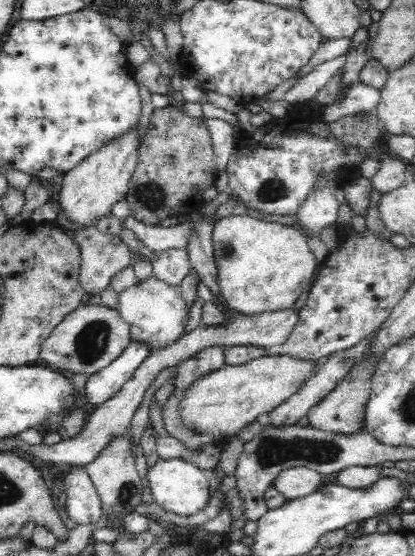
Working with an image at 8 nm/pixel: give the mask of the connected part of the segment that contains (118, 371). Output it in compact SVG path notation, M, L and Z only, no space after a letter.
M131 341L129 347L107 367L99 369L95 375L89 377L85 385L85 395L89 405L97 409L107 403L111 397L117 397L123 385L133 377L133 373L141 367L141 363L151 355L151 345Z

